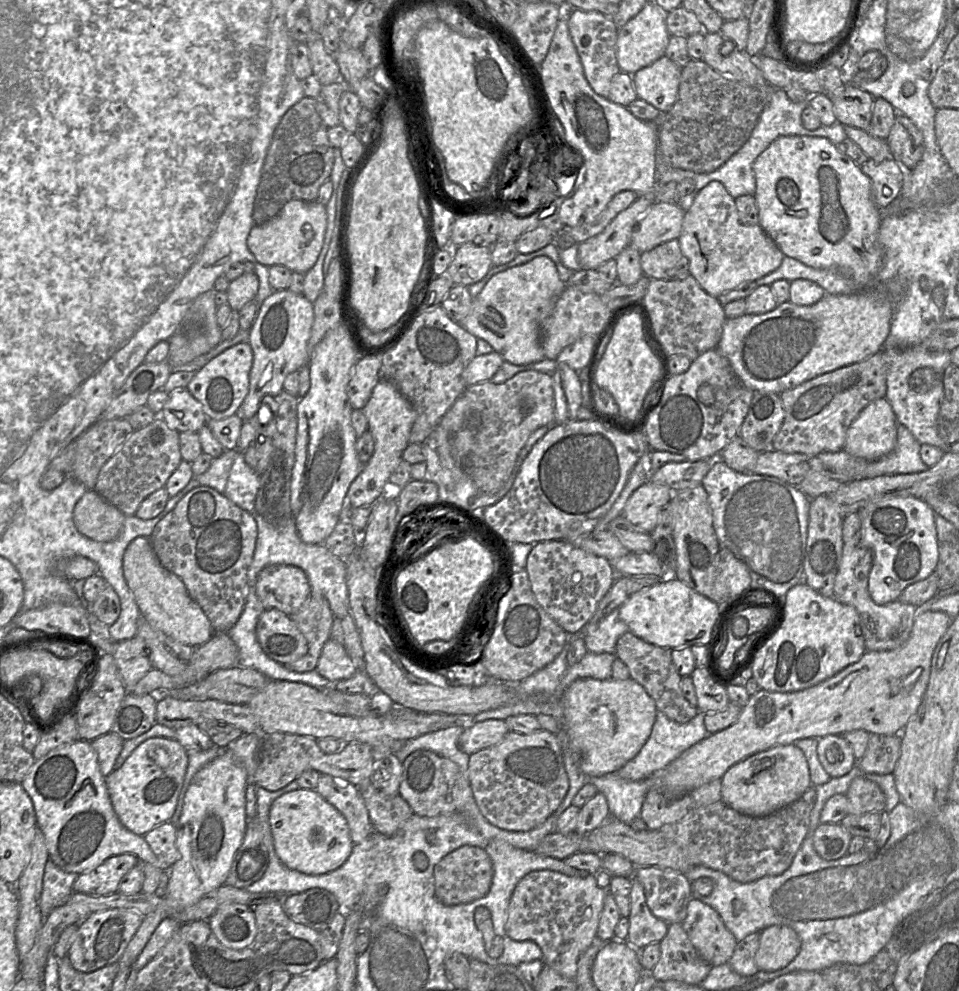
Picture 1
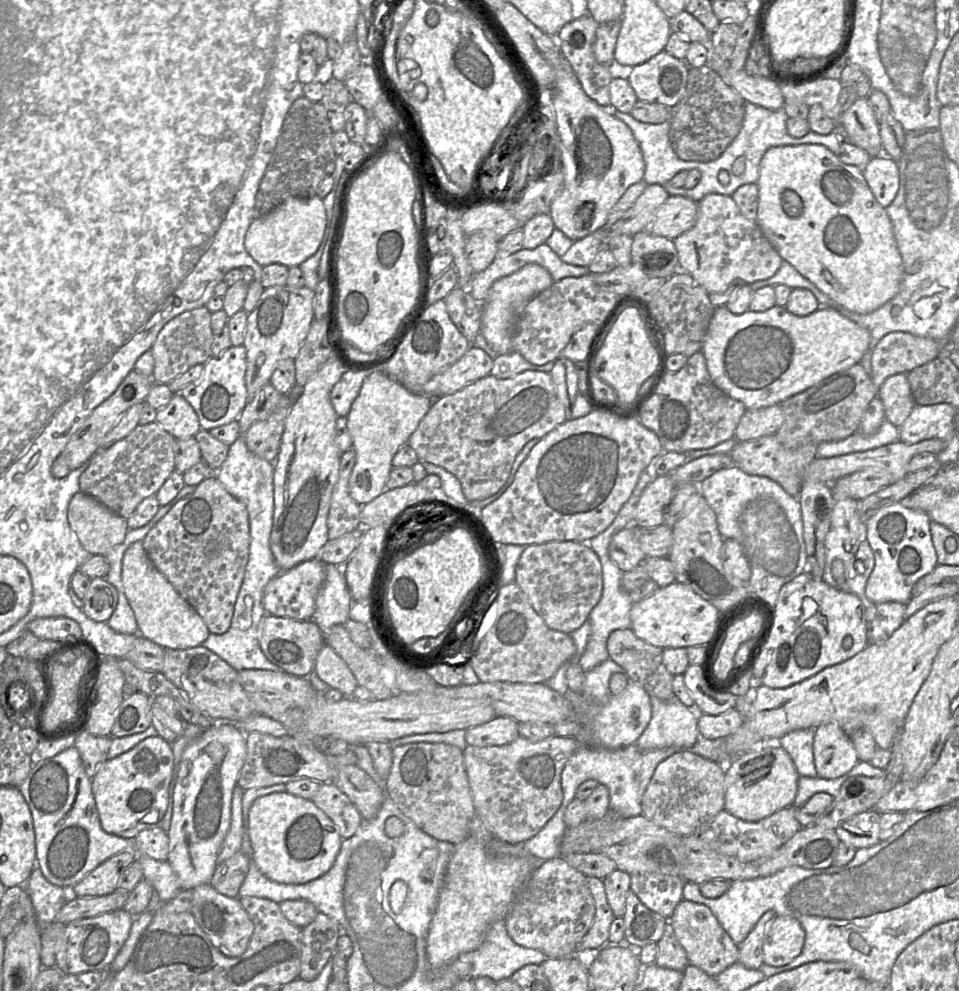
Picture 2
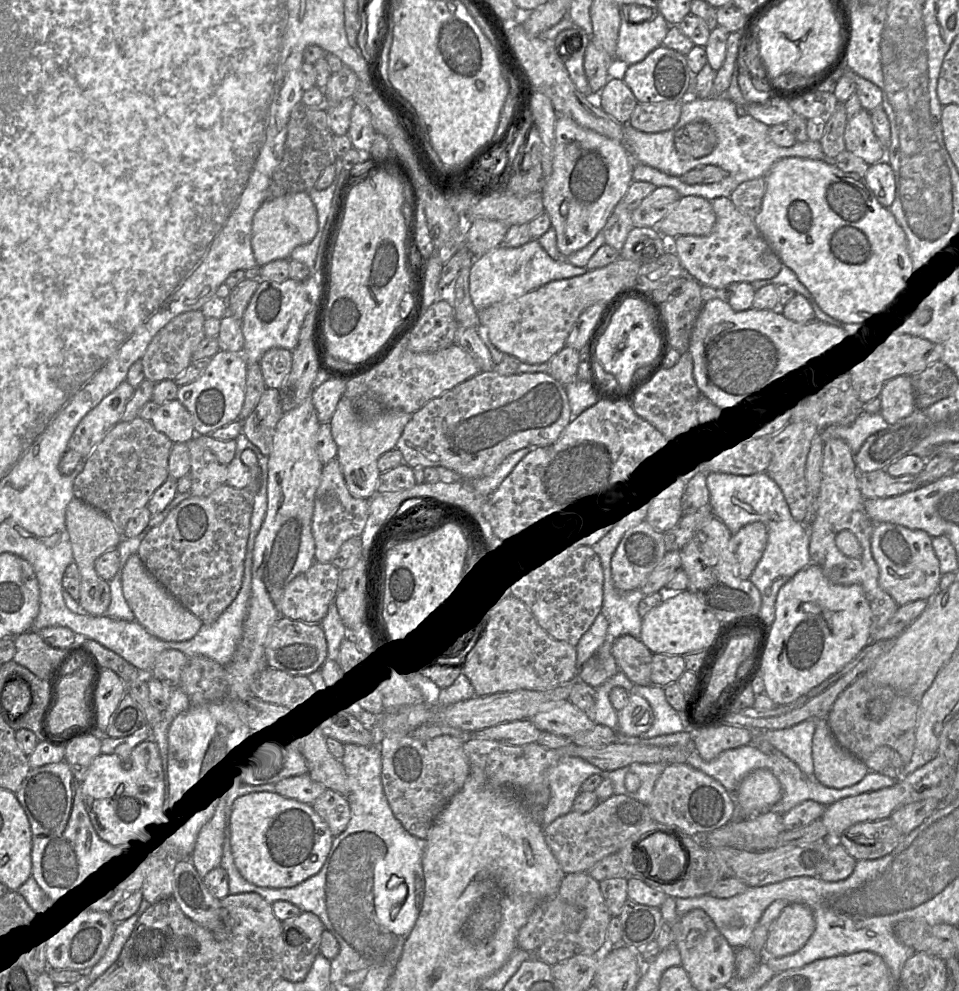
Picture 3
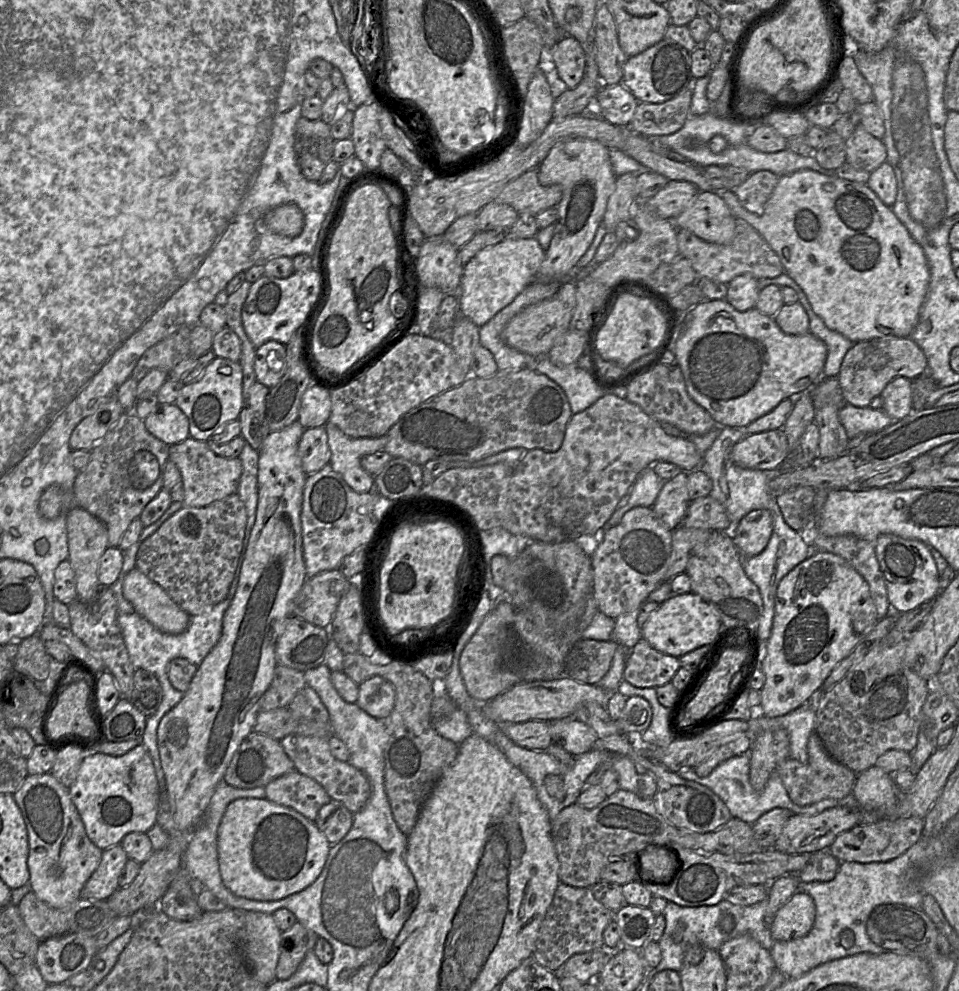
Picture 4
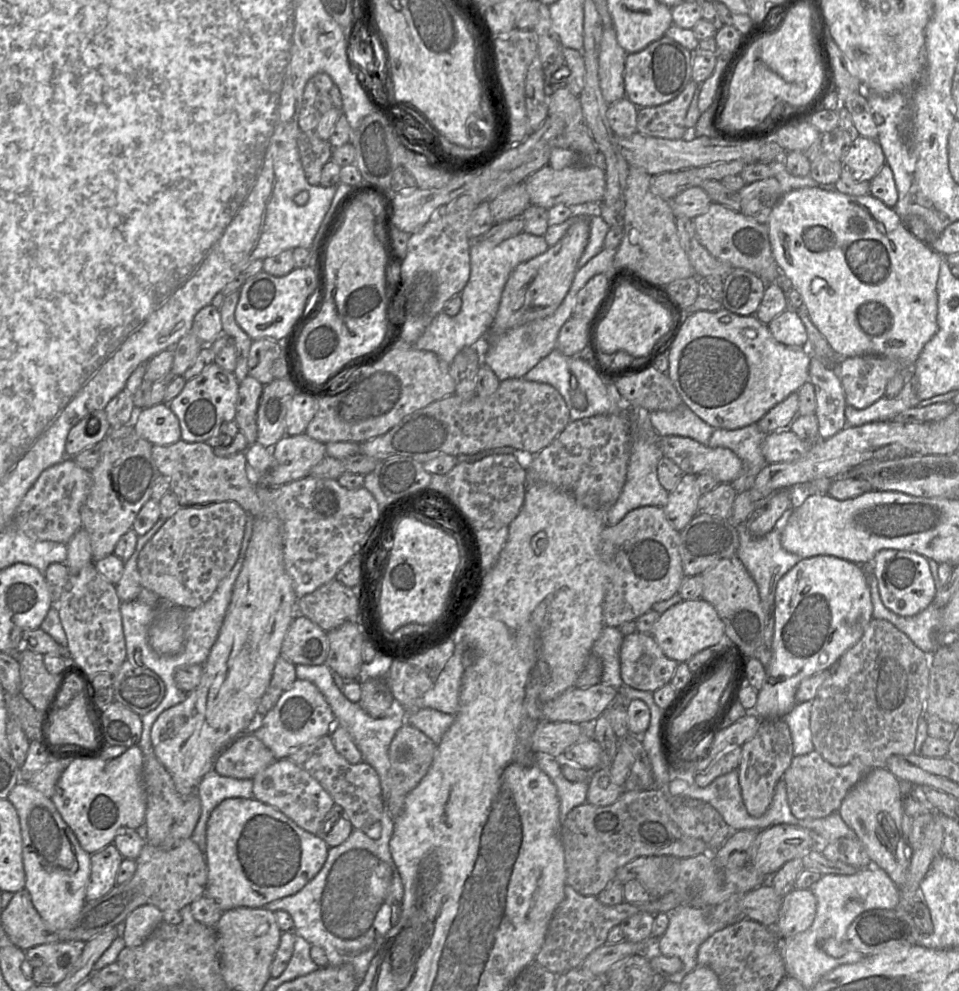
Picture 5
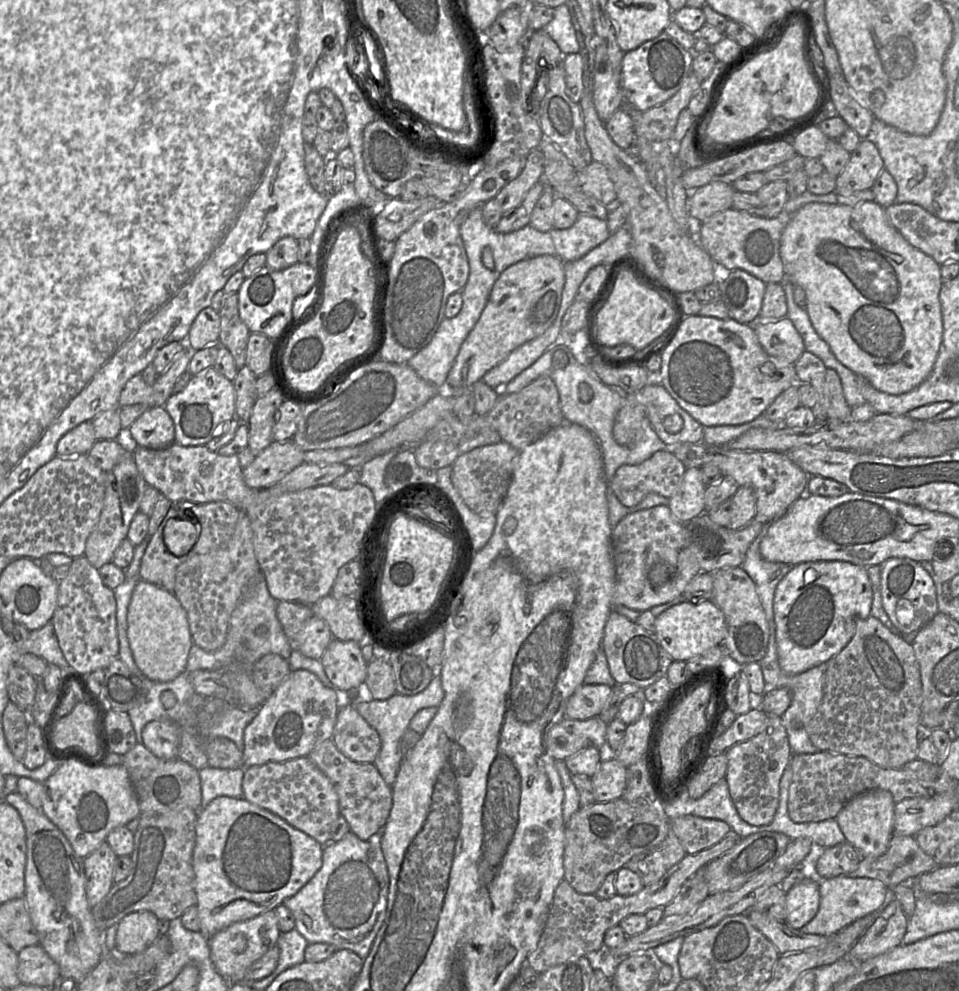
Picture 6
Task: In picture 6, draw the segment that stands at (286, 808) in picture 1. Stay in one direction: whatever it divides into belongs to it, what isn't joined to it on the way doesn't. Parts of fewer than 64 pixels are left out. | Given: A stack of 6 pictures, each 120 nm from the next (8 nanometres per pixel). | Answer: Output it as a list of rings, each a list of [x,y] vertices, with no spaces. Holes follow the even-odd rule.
[[[219,796],[200,809],[192,855],[200,933],[210,939],[227,926],[274,910],[321,868],[324,846],[244,797]]]

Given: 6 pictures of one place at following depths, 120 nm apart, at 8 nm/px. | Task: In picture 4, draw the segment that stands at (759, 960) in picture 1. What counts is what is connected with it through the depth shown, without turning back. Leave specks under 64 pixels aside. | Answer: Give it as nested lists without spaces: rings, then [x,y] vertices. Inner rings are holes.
[[[796,891],[777,911],[770,932],[774,941],[790,941],[806,936],[815,922],[816,908],[810,895]]]

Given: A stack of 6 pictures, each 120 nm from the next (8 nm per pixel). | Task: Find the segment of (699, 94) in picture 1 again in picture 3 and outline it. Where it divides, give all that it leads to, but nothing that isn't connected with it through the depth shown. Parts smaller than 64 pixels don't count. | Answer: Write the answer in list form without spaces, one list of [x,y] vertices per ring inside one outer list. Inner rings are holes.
[[[693,121],[675,133],[675,147],[683,157],[707,156],[713,152],[717,142],[715,129],[706,121]]]

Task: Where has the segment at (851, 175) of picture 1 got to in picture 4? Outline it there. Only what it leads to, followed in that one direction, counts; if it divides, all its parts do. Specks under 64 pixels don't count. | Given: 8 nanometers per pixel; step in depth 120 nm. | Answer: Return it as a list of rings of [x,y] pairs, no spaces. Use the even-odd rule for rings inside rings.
[[[800,170],[779,178],[762,215],[747,211],[733,190],[717,193],[733,215],[754,227],[776,252],[784,272],[801,287],[813,311],[829,329],[853,343],[887,335],[910,337],[930,283],[928,262],[922,247],[867,184]]]

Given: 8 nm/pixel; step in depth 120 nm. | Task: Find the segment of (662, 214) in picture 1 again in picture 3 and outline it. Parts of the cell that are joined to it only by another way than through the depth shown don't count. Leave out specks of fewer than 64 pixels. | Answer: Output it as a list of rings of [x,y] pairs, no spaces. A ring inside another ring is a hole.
[[[688,195],[681,196],[673,209],[652,228],[656,228],[663,237],[675,239],[682,235],[708,235],[715,223],[711,201]]]

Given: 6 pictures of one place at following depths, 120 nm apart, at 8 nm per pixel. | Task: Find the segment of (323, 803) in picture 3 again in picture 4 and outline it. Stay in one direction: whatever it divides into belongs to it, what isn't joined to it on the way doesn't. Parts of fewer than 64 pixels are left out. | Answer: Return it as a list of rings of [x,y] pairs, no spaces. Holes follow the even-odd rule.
[[[331,799],[318,812],[315,824],[330,845],[340,842],[353,825],[352,814],[341,802]]]

